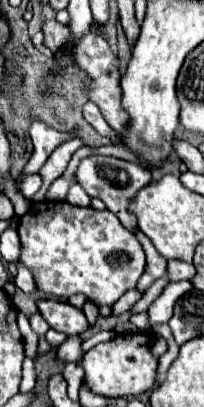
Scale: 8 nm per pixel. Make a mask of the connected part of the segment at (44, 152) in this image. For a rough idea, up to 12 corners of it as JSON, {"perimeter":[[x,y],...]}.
{"perimeter":[[40,118],[30,124],[34,142],[26,168],[16,179],[20,189],[22,176],[36,174],[60,142],[72,134],[46,126]]}

